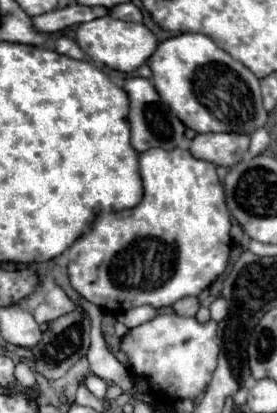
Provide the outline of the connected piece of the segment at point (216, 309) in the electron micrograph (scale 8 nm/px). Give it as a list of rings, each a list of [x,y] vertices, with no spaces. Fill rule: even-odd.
[[[215,298],[213,302],[211,302],[211,306],[209,306],[209,310],[211,310],[211,318],[215,320],[215,322],[221,322],[223,318],[225,318],[225,314],[227,314],[227,302],[225,302],[225,298]]]

